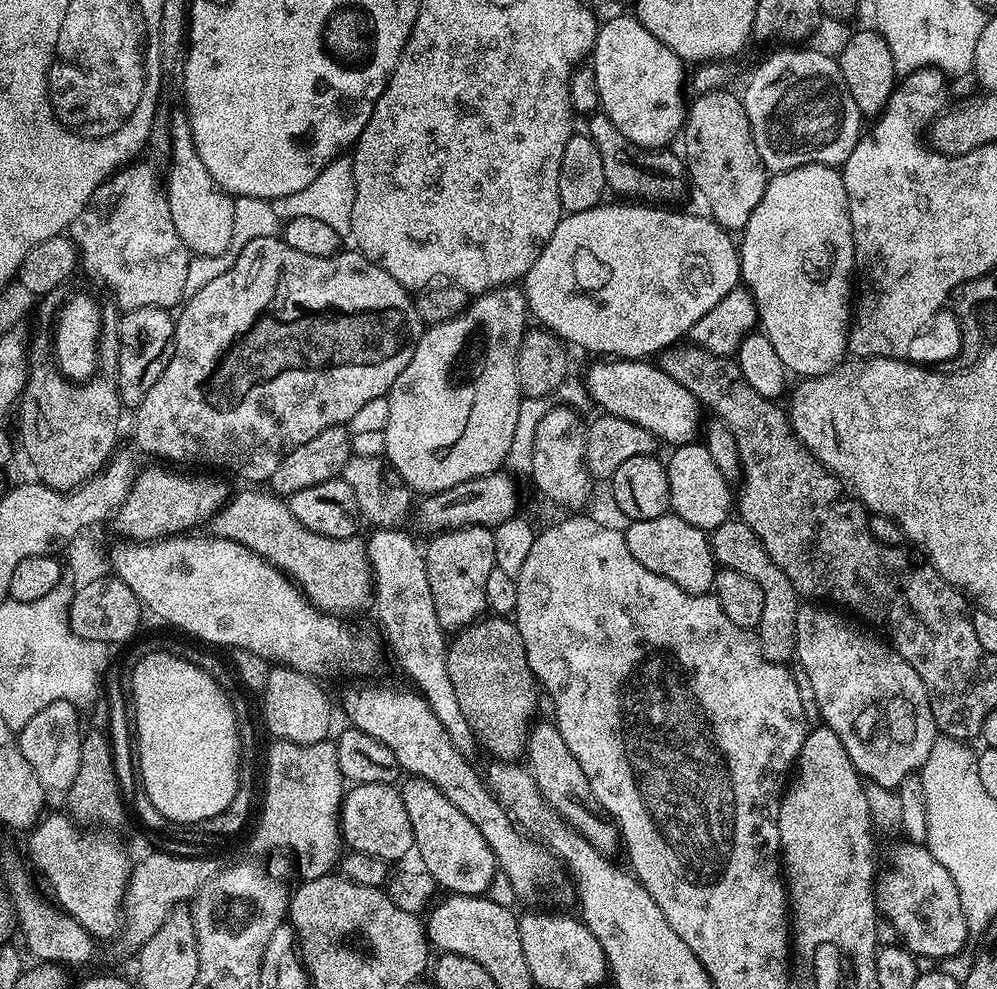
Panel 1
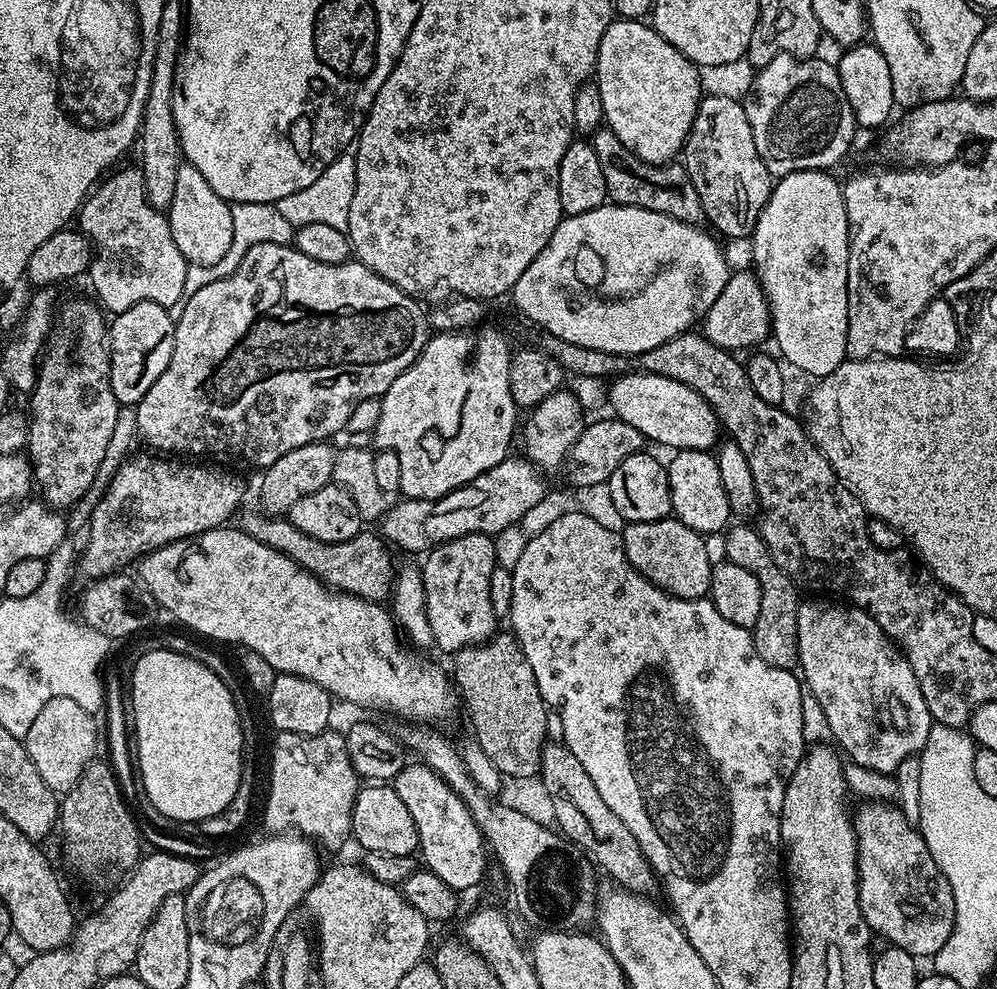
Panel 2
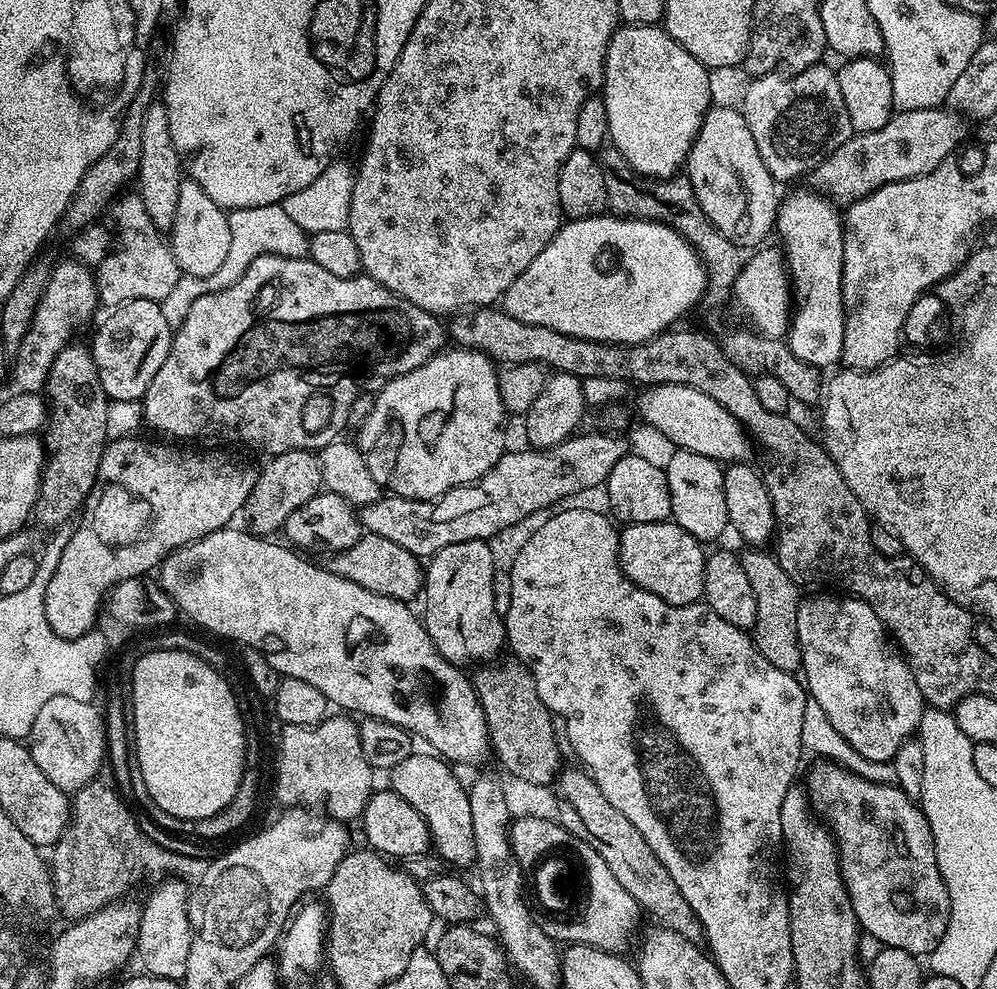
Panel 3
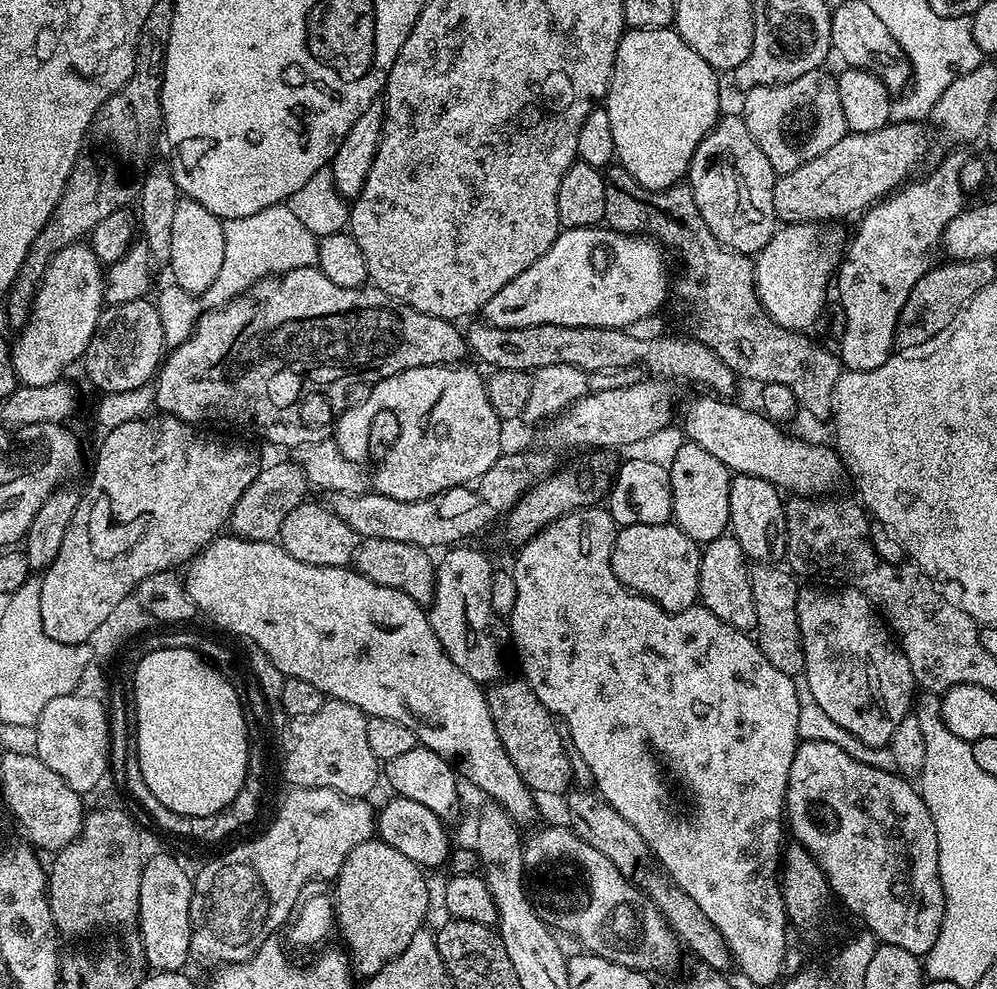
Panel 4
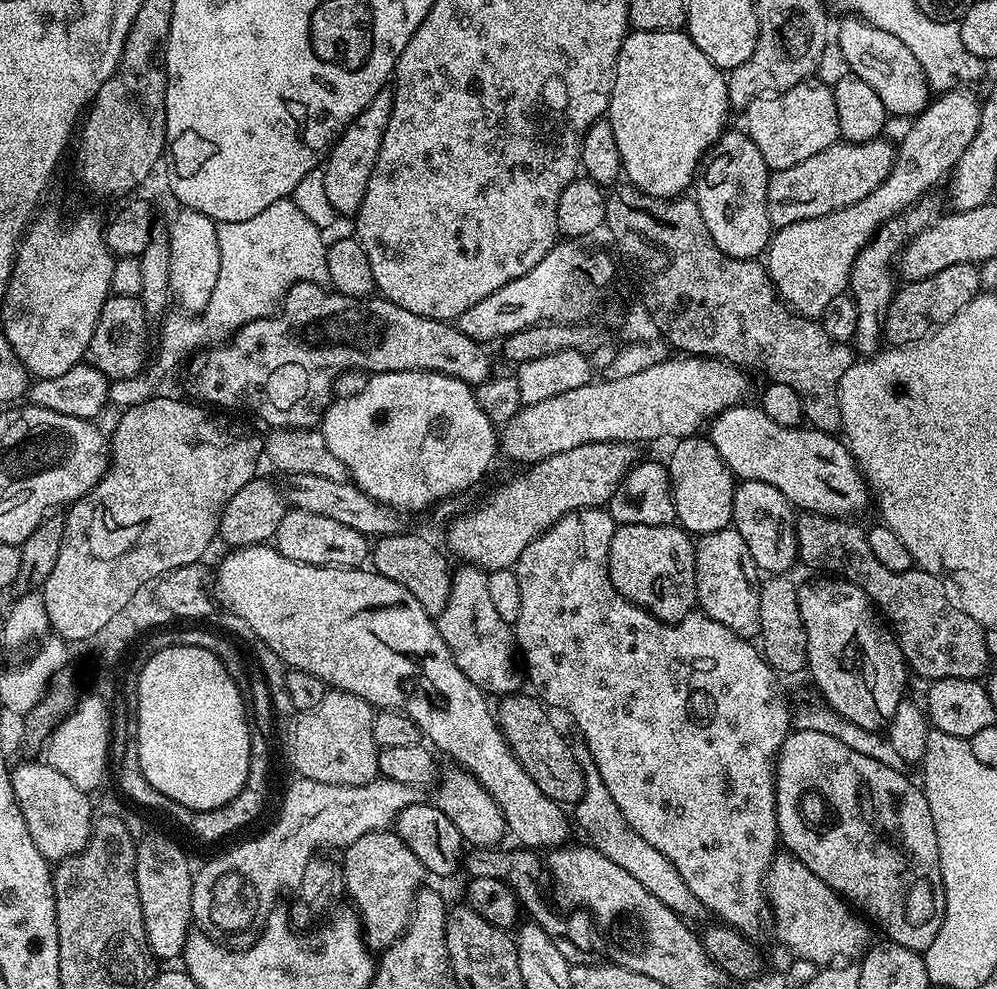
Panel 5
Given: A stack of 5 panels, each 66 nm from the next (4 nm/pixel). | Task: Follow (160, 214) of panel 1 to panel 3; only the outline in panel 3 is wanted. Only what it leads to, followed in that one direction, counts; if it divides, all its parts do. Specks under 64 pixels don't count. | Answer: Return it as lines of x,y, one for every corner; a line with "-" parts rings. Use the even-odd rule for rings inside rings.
139,194
128,195
121,195
111,205
110,216
116,219
114,243
104,261
94,270
96,299
108,310
135,300
164,302
175,290
176,283
182,280
181,270
176,265
165,233
150,222
150,214
146,214
146,206
142,206

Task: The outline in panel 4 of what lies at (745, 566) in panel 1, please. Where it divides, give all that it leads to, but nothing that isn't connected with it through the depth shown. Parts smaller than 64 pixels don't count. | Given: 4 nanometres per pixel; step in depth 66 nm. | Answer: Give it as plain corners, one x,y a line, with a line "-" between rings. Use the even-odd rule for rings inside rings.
757,563
750,572
752,578
752,597
756,607
755,639
762,654
782,674
799,677
804,670
804,647
798,626
796,603
798,602
798,580
787,567
775,563

